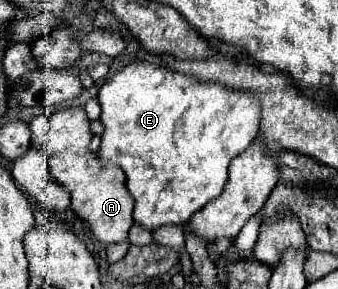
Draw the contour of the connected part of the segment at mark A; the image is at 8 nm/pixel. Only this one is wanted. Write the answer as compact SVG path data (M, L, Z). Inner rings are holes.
M82 108L58 110L50 114L50 130L40 140L40 150L50 162L54 180L72 194L72 210L80 220L90 224L96 240L102 244L120 244L128 240L128 230L134 224L134 198L126 192L126 176L122 168L98 160L98 156L88 150L90 140L90 120Z

